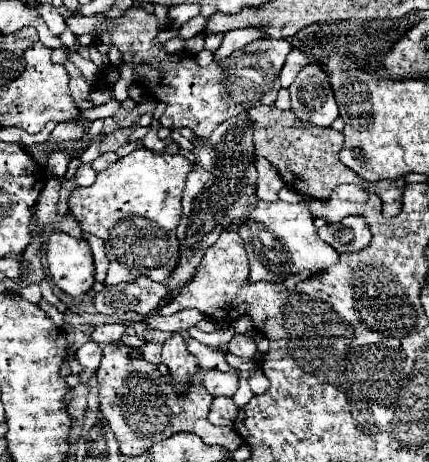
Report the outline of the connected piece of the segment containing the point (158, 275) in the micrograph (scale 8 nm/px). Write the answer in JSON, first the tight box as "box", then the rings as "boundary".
{"box":[68,146,192,286],"boundary":[[[140,146],[104,172],[98,172],[92,186],[76,188],[70,194],[68,212],[84,232],[102,238],[106,244],[110,260],[106,286],[140,276],[162,282],[174,270],[178,264],[176,228],[182,214],[180,196],[190,170],[192,162],[180,154],[156,154]]]}

